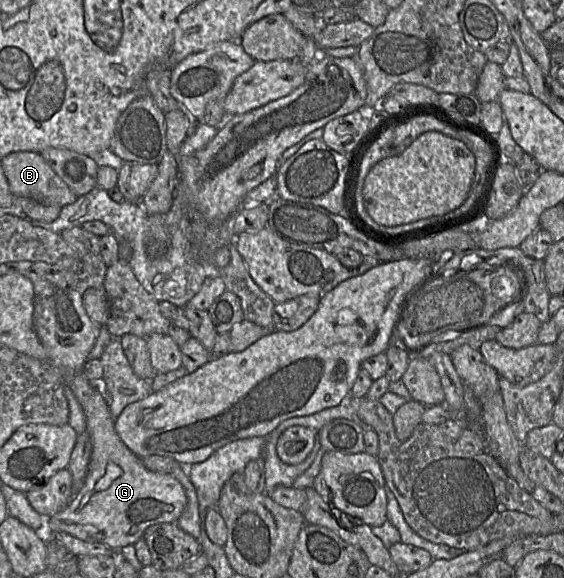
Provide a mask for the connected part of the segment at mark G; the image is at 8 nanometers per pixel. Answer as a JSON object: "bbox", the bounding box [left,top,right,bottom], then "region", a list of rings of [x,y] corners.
{"bbox":[47,369,187,551],"region":[[[60,369],[66,386],[71,389],[84,411],[92,453],[82,487],[73,494],[62,511],[47,518],[49,528],[118,551],[138,542],[152,525],[177,522],[187,505],[182,484],[170,474],[147,469],[141,458],[123,443],[115,431],[106,400],[82,371]]]}

